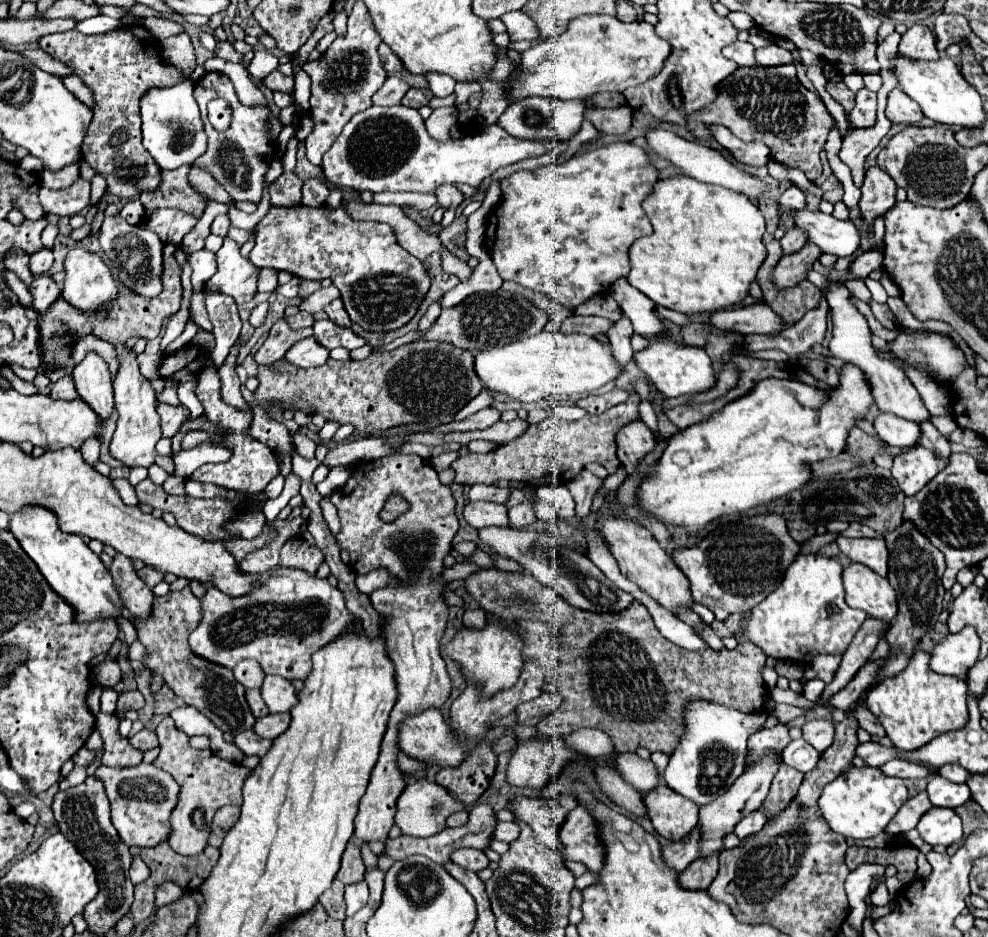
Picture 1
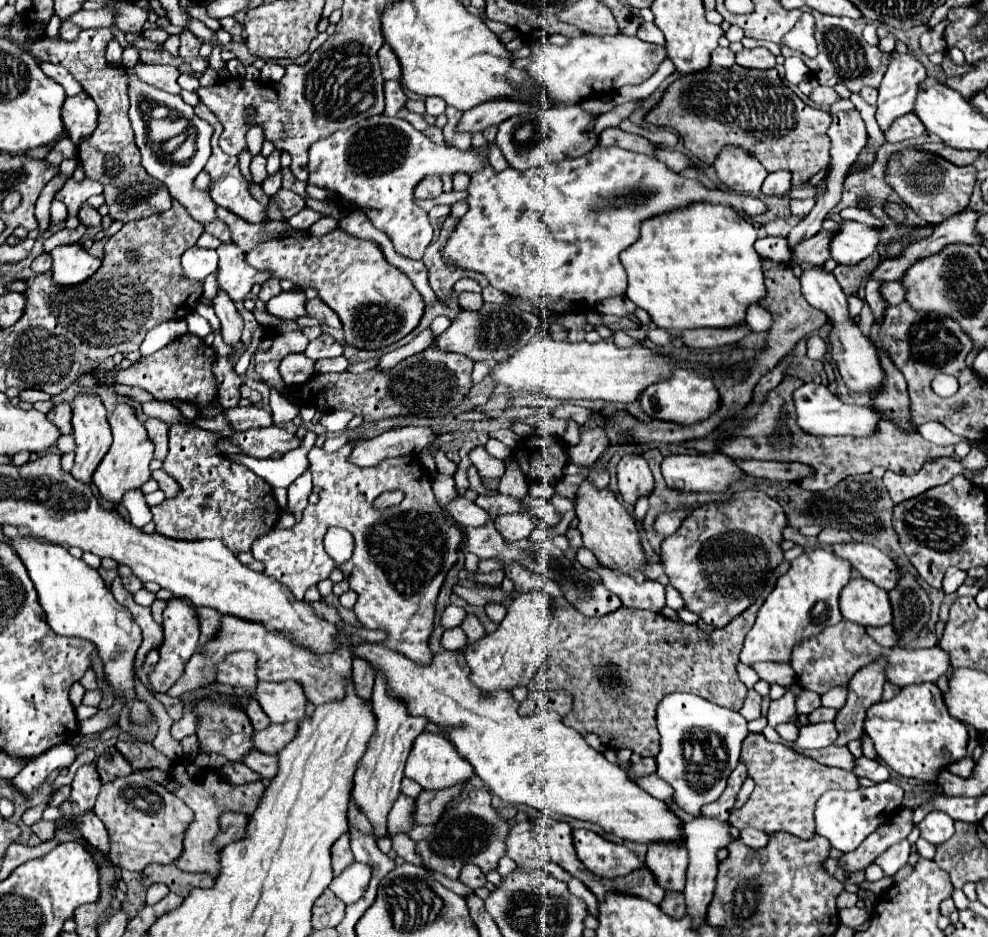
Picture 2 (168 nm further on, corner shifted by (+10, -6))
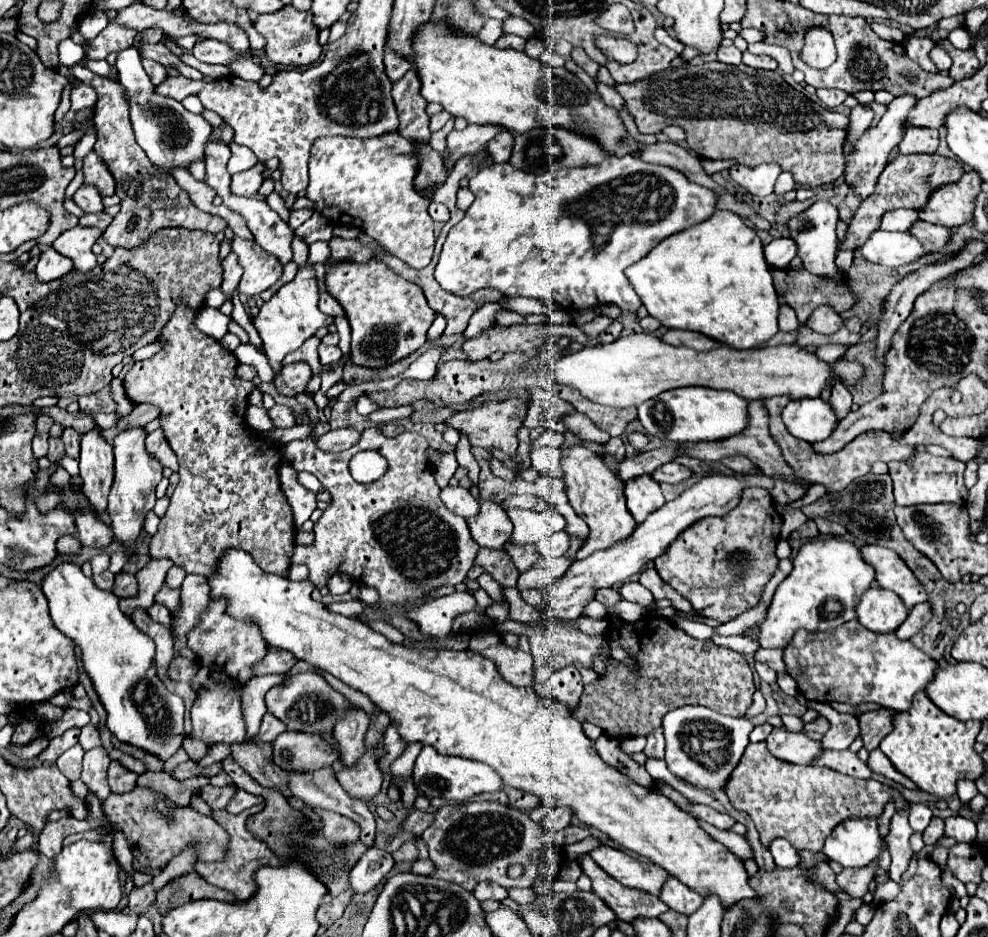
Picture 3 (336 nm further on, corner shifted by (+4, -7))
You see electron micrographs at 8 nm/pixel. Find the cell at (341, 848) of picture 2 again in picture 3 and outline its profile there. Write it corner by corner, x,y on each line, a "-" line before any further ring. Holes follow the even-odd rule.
319,811
323,821
323,835
331,845
349,845
359,839
359,825
343,815
337,815
333,811

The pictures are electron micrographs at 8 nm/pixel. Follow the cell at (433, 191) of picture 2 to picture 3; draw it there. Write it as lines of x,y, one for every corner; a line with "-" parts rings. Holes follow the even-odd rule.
423,145
419,149
419,157
421,157
421,165
419,165
419,173
415,177
415,189
431,191
431,189
441,187
449,177
449,171
445,169
441,155
437,151
433,151
429,145

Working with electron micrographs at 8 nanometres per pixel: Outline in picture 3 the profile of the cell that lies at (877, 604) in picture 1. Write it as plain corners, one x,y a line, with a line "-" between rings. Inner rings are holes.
881,587
867,589
857,607
859,623
875,633
893,633
905,621
905,617
907,607
899,595

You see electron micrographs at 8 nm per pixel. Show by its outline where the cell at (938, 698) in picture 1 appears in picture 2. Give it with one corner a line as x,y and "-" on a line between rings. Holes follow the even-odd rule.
935,684
907,686
889,702
877,702
867,710
865,732
873,740
879,758
901,776
937,786
937,776
967,756
969,732
963,722
949,716
943,694

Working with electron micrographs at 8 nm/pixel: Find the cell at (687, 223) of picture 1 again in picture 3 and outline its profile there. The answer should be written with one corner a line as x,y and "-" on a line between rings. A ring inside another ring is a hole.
717,209
711,219
705,219
703,223
697,223
679,235
663,239
663,243
651,249
641,261
627,267
625,275
629,277
649,315
667,329
699,331
735,349
751,349
761,345
779,331
779,299
773,287
771,269
763,257
761,239
749,225
745,225
743,219
739,219
739,215
731,215
731,211

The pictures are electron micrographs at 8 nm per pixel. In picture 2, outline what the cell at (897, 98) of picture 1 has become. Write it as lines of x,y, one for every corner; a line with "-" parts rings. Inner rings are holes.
905,114
901,118
897,118
897,122
893,122
893,126
887,130
885,140
895,144
895,142
903,142
907,138
917,138
925,132
925,126
921,124
917,114

